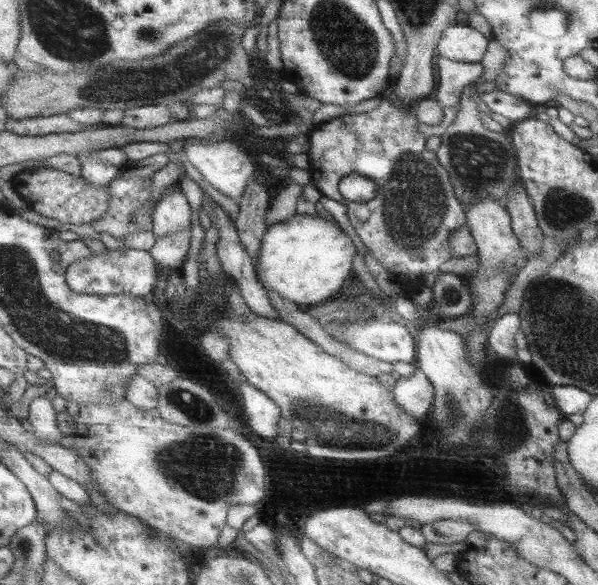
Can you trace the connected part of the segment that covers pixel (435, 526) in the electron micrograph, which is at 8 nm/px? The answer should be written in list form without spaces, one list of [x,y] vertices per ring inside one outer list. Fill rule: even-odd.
[[[443,519],[422,525],[424,538],[431,543],[451,545],[467,539],[467,534],[475,530],[466,519]]]

